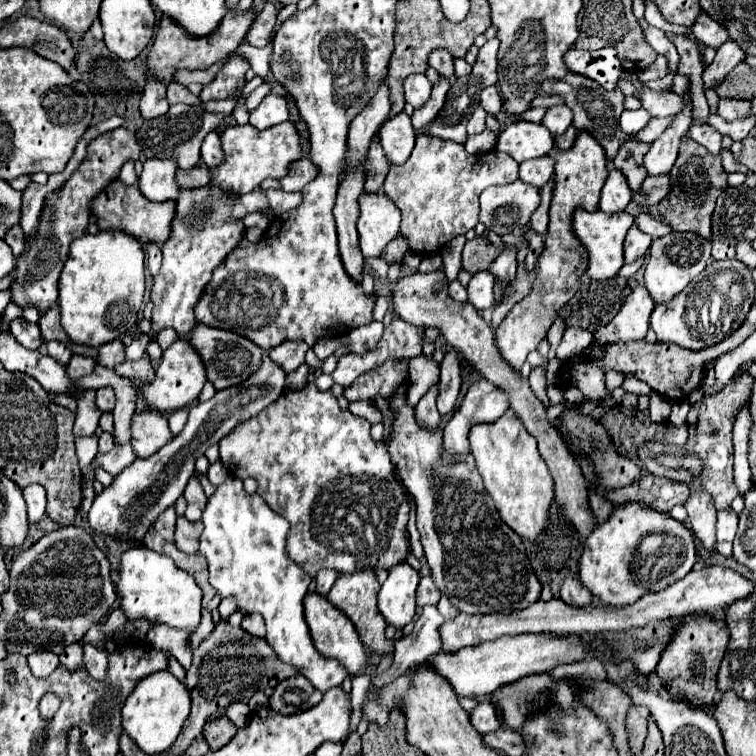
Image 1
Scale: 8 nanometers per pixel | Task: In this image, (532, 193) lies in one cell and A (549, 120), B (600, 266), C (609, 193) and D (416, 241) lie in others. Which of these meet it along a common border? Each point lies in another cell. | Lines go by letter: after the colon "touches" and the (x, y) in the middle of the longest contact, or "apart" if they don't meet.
A: apart
B: apart
C: apart
D: touches (486, 188)

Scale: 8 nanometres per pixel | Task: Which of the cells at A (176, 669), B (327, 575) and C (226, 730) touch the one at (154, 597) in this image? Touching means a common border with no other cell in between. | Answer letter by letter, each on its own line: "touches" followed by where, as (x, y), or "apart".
A: apart
B: apart
C: apart

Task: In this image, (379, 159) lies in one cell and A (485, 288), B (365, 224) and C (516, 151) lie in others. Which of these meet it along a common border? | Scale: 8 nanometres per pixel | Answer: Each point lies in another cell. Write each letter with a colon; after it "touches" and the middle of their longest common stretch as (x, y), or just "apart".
A: apart
B: touches (373, 192)
C: apart

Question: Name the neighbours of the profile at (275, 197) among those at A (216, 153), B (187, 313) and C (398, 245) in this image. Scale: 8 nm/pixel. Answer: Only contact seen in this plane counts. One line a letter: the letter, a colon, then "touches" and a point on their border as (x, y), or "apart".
A: apart
B: touches (265, 198)
C: apart

